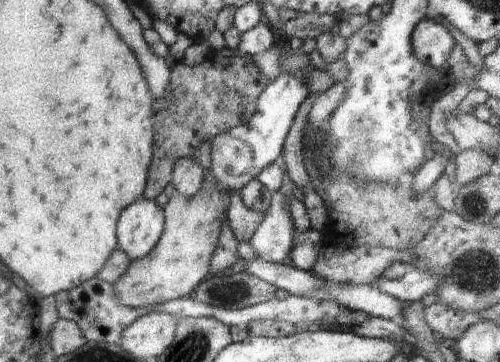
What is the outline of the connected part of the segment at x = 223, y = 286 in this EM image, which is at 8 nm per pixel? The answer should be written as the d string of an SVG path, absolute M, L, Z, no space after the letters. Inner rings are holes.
M247 272L212 274L199 282L191 294L203 305L225 309L241 309L275 298L278 289Z

